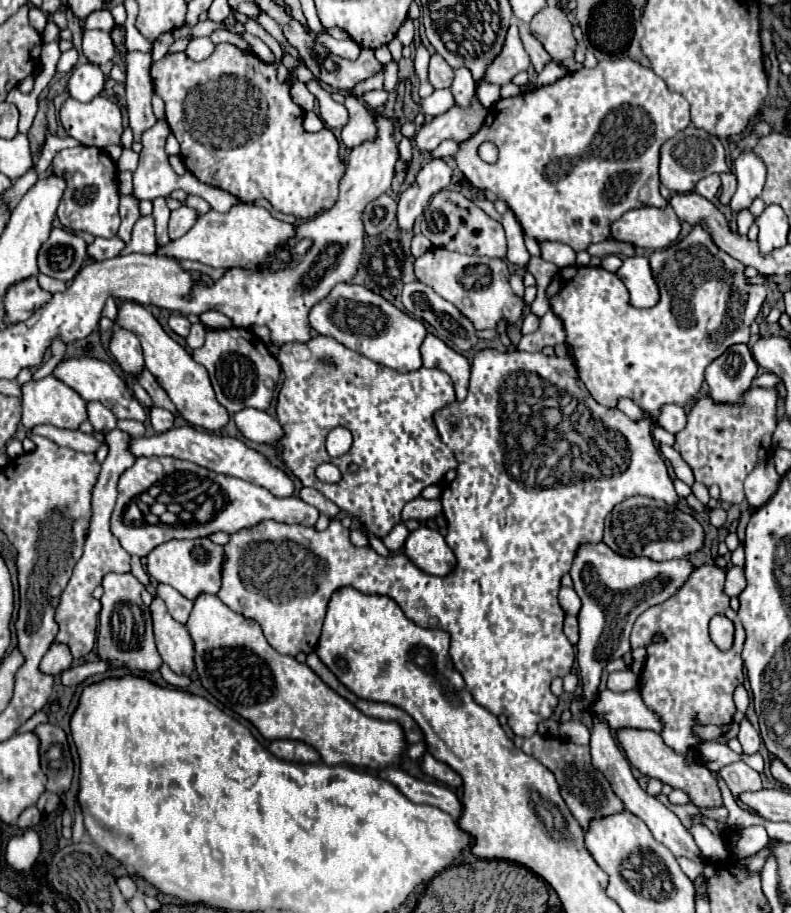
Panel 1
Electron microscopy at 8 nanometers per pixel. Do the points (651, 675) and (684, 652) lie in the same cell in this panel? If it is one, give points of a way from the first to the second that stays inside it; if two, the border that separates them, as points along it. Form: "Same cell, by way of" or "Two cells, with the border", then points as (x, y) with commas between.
Same cell, by way of (655, 670)

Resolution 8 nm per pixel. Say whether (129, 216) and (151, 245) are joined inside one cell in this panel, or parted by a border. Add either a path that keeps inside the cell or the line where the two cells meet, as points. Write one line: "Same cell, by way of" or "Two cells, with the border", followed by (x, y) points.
Two cells, with the border (126, 244), (129, 244), (131, 242), (133, 227), (135, 226), (135, 223), (137, 223), (137, 221), (139, 221), (139, 219), (142, 217)

